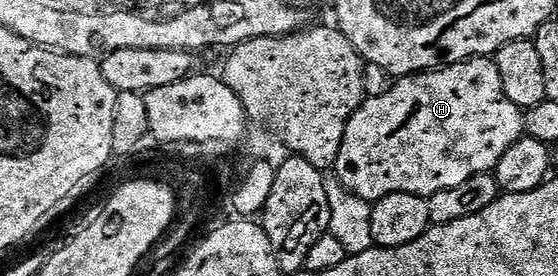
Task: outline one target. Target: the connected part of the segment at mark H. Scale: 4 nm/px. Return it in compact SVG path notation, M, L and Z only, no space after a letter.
M475 56L469 60L463 60L461 64L451 64L437 70L419 72L413 76L403 76L395 84L398 85L395 88L388 89L383 96L374 96L371 100L370 97L363 99L362 105L350 115L350 121L346 123L346 129L342 135L342 144L338 147L334 157L333 171L336 173L337 180L349 192L360 197L361 200L377 202L383 200L386 196L400 194L401 192L428 198L440 190L448 190L452 186L460 186L460 182L468 182L468 178L472 178L481 172L493 173L497 169L504 153L516 141L521 140L524 135L523 109L514 105L512 98L508 98L508 94L504 92L504 82L500 78L497 59L489 56Z

